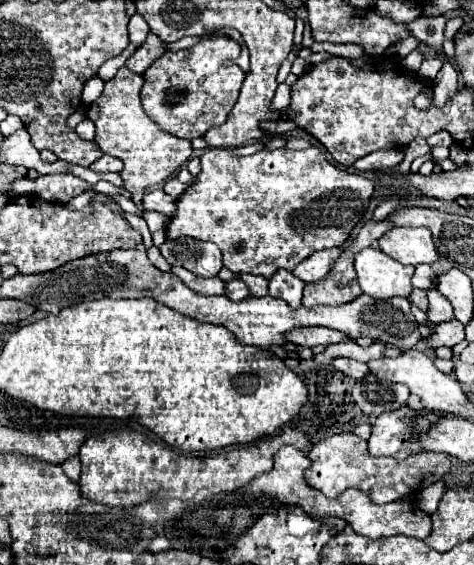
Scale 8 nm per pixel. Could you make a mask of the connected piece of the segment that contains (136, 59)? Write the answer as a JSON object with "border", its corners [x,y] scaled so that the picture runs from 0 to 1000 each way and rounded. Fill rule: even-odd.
{"border":[[[316,58],[312,69],[287,87],[287,94],[266,108],[266,119],[283,129],[304,129],[342,94],[346,94],[342,73],[325,58]]]}

